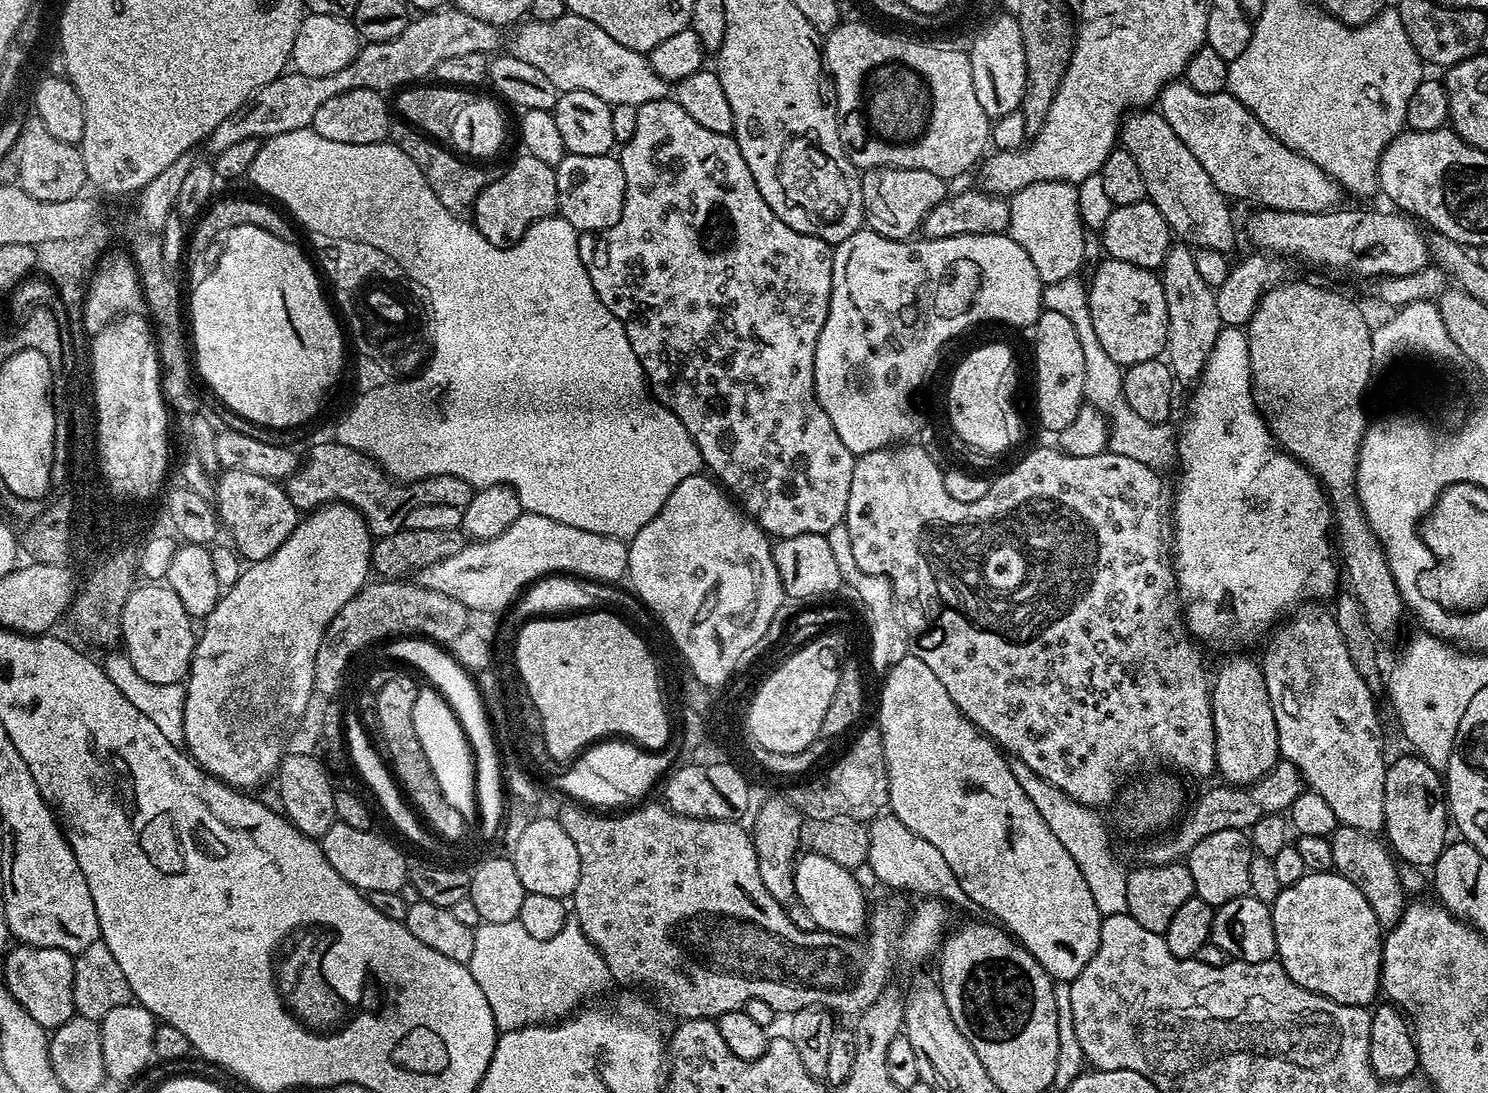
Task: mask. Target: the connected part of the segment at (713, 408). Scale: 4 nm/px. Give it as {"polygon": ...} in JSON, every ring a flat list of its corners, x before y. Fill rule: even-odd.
{"polygon":[[674,98,641,104,638,108,638,127,634,129,634,138,627,140,619,151,618,159,622,166,622,174,626,174,626,202,622,206,622,218,618,218,618,222,614,222,614,226,610,226,595,238,581,238,578,242,578,254,582,258,582,266,586,266,586,274,590,274,590,282,594,282,594,290,598,294,598,298,602,298,602,306,606,306,606,310,610,310,610,314,614,314,614,318,618,318,622,322,622,326,626,330,626,338,630,338,630,346,634,346,634,354,638,354,638,362,642,362,642,370,650,385,651,395,655,396,661,404,665,404,680,419,682,426,686,426,686,430,692,435,692,441,698,446,700,457,704,459,704,468,735,497,740,507,755,520,757,526,765,534,772,538,785,540,798,534,822,536,832,532,834,526,844,522,846,502,850,498,850,478,854,478,854,466,856,465,856,457,850,450,846,450,842,438,838,438,838,430,834,430,826,410,822,410,816,397,816,383,814,382,814,350,818,346,818,334,822,334,826,314,830,310,833,245,826,243,822,238,814,238,810,234,802,234,798,230,786,226,786,222,782,222,782,218,778,218,774,214,774,210,770,210,770,206,766,206,766,198,762,198,762,194,754,182,754,174,750,174,750,166,746,166,746,158,742,158,742,150,738,150,735,139,731,135,714,133,712,130,700,126,698,122,690,118,690,115]]}

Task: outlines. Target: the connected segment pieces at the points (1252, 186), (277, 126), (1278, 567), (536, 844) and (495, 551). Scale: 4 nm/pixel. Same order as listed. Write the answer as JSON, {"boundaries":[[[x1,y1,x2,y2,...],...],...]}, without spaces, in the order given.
{"boundaries":[[[1173,82,1160,91,1158,111,1166,118,1166,122,1170,122,1174,134,1182,138,1190,154,1202,162,1202,170,1210,174,1210,182,1214,182,1220,193,1233,201,1253,200,1256,206,1274,208,1277,212,1326,212,1341,203,1342,189,1331,176,1310,162,1310,158,1278,142,1278,138,1274,138,1274,134,1270,134,1270,130,1266,130,1266,126,1262,126,1262,122,1258,122,1258,118,1254,118,1254,114,1250,114,1250,110,1246,110,1246,106,1242,106,1242,102,1238,102,1238,98,1234,98,1228,91,1198,94,1198,90,1189,84]],[[455,6,428,10,417,16,420,16,417,20,416,17,409,19,406,30,402,30,398,38,365,43,354,62,350,62,350,66,342,66,342,70,337,70,335,74,311,76,288,70,274,82,262,86,245,104,238,106,230,118,222,118,222,122,212,128,206,141,209,153,226,150,226,146,234,146,234,142,242,142,242,138,263,142,270,136,290,134,290,130,311,128,312,119,314,114,318,114,319,108,325,102,330,102,330,98,346,94,346,90,361,88,388,94,388,91,391,93,431,77,438,62,446,58,455,58,461,54,496,54,501,51,501,29,497,25,482,22,471,14,462,14,462,10]],[[1221,327,1214,350,1204,367,1204,372,1200,379,1195,381,1192,390,1192,401,1188,404,1189,410,1192,411,1192,417,1185,422,1184,429,1179,429,1176,442,1175,459,1178,464,1180,462,1180,477,1176,480,1176,492,1174,488,1174,499,1170,504,1170,524,1173,529,1176,527,1174,584,1178,589,1178,596,1185,600,1185,604,1182,604,1182,615,1189,633,1197,641,1203,642,1205,640,1206,643,1217,644,1220,648,1236,650,1239,649,1236,648,1239,644,1252,644,1255,640,1260,639,1263,641,1277,627,1281,617,1291,613,1301,602,1324,602,1327,596,1332,598,1337,595,1336,583,1339,580,1341,583,1342,568,1334,555,1334,536,1332,533,1334,513,1323,484,1317,480,1316,475,1306,465,1278,447,1272,433,1268,430,1268,424,1260,415,1259,409,1256,408,1256,403,1252,397,1248,334,1244,328]],[[540,816,530,821,517,834,510,859,514,870,518,870,518,879,522,881,525,892,530,894,546,894,549,898,564,900,571,897,572,891,578,886,578,850,570,834,562,830,559,819]],[[521,511,520,517,498,538,478,540,465,543,450,558,442,558,438,562,421,567,418,582,423,588,438,590,438,594,446,594,446,598,454,598,454,602,462,602,469,613,500,612,507,609,540,577,549,574,571,574,588,582,620,582,624,580,628,570,628,544,613,536,594,534,590,530,578,530,578,526,566,526,566,522,554,522,554,518,542,518,542,514]]]}

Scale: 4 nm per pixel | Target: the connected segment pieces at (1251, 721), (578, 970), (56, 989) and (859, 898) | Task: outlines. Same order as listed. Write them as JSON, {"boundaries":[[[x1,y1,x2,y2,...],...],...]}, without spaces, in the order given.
{"boundaries":[[[1232,654,1228,661,1214,672,1214,679,1210,684,1212,694,1212,717,1216,731,1216,772,1223,783,1233,786,1253,784,1261,780,1273,768,1277,760,1281,759,1278,746,1278,722,1274,722,1274,706,1270,702,1270,690,1266,690,1264,669,1248,656]],[[519,920,482,922,474,930,474,954,467,966,474,982,482,986,500,1032,567,1018,587,1001,587,996,610,984,602,954,575,922,562,926,555,938,545,940,530,938]],[[17,943,8,948,2,961,2,973,10,994,38,1025,47,1030,54,1030,65,1024,71,1016,77,1015,74,1004,73,953,63,952,57,948]],[[805,851,796,862,796,894,798,902,814,918,819,931,853,938,865,931,870,904,864,901,866,892,858,886,853,869,843,868,816,851]]]}

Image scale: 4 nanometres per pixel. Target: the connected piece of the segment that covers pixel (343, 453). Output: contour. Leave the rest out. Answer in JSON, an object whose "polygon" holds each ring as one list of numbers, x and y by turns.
{"polygon":[[328,438,325,444,316,444,299,461,299,468,286,480,290,502,298,510,315,510,326,504,349,504,362,514,368,531,379,538,394,534,404,527,406,514,418,506,458,506,464,509,472,500,473,489,462,478,450,474,427,476,425,480,397,482,376,461,363,456,350,446,337,444]]}

